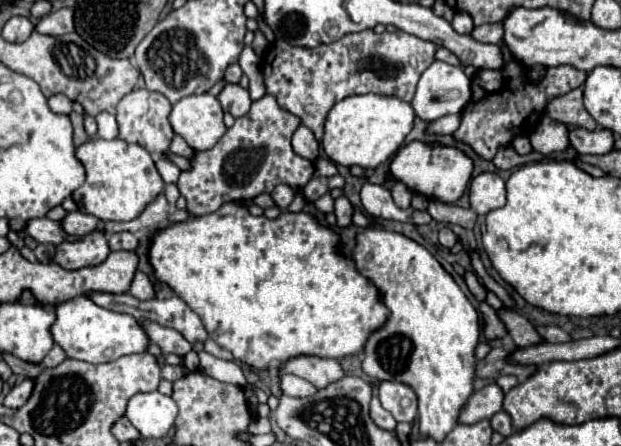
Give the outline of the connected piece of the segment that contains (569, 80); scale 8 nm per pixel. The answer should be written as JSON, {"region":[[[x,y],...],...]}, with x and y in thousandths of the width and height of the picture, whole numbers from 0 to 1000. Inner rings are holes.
{"region":[[[808,101],[807,110],[815,146],[802,159],[773,155],[767,164],[767,173],[760,177],[757,235],[750,235],[750,244],[744,249],[744,280],[731,298],[731,307],[738,316],[747,316],[750,325],[757,325],[779,357],[792,357],[799,348],[802,330],[821,321],[831,303],[837,303],[837,298],[850,303],[853,289],[860,289],[860,280],[873,262],[879,226],[886,226],[886,217],[915,209],[924,195],[934,195],[947,168],[944,159],[931,159],[918,146],[882,150],[879,173],[866,191],[860,191],[860,186],[850,186],[844,146],[837,146],[818,119],[816,105]]]}

